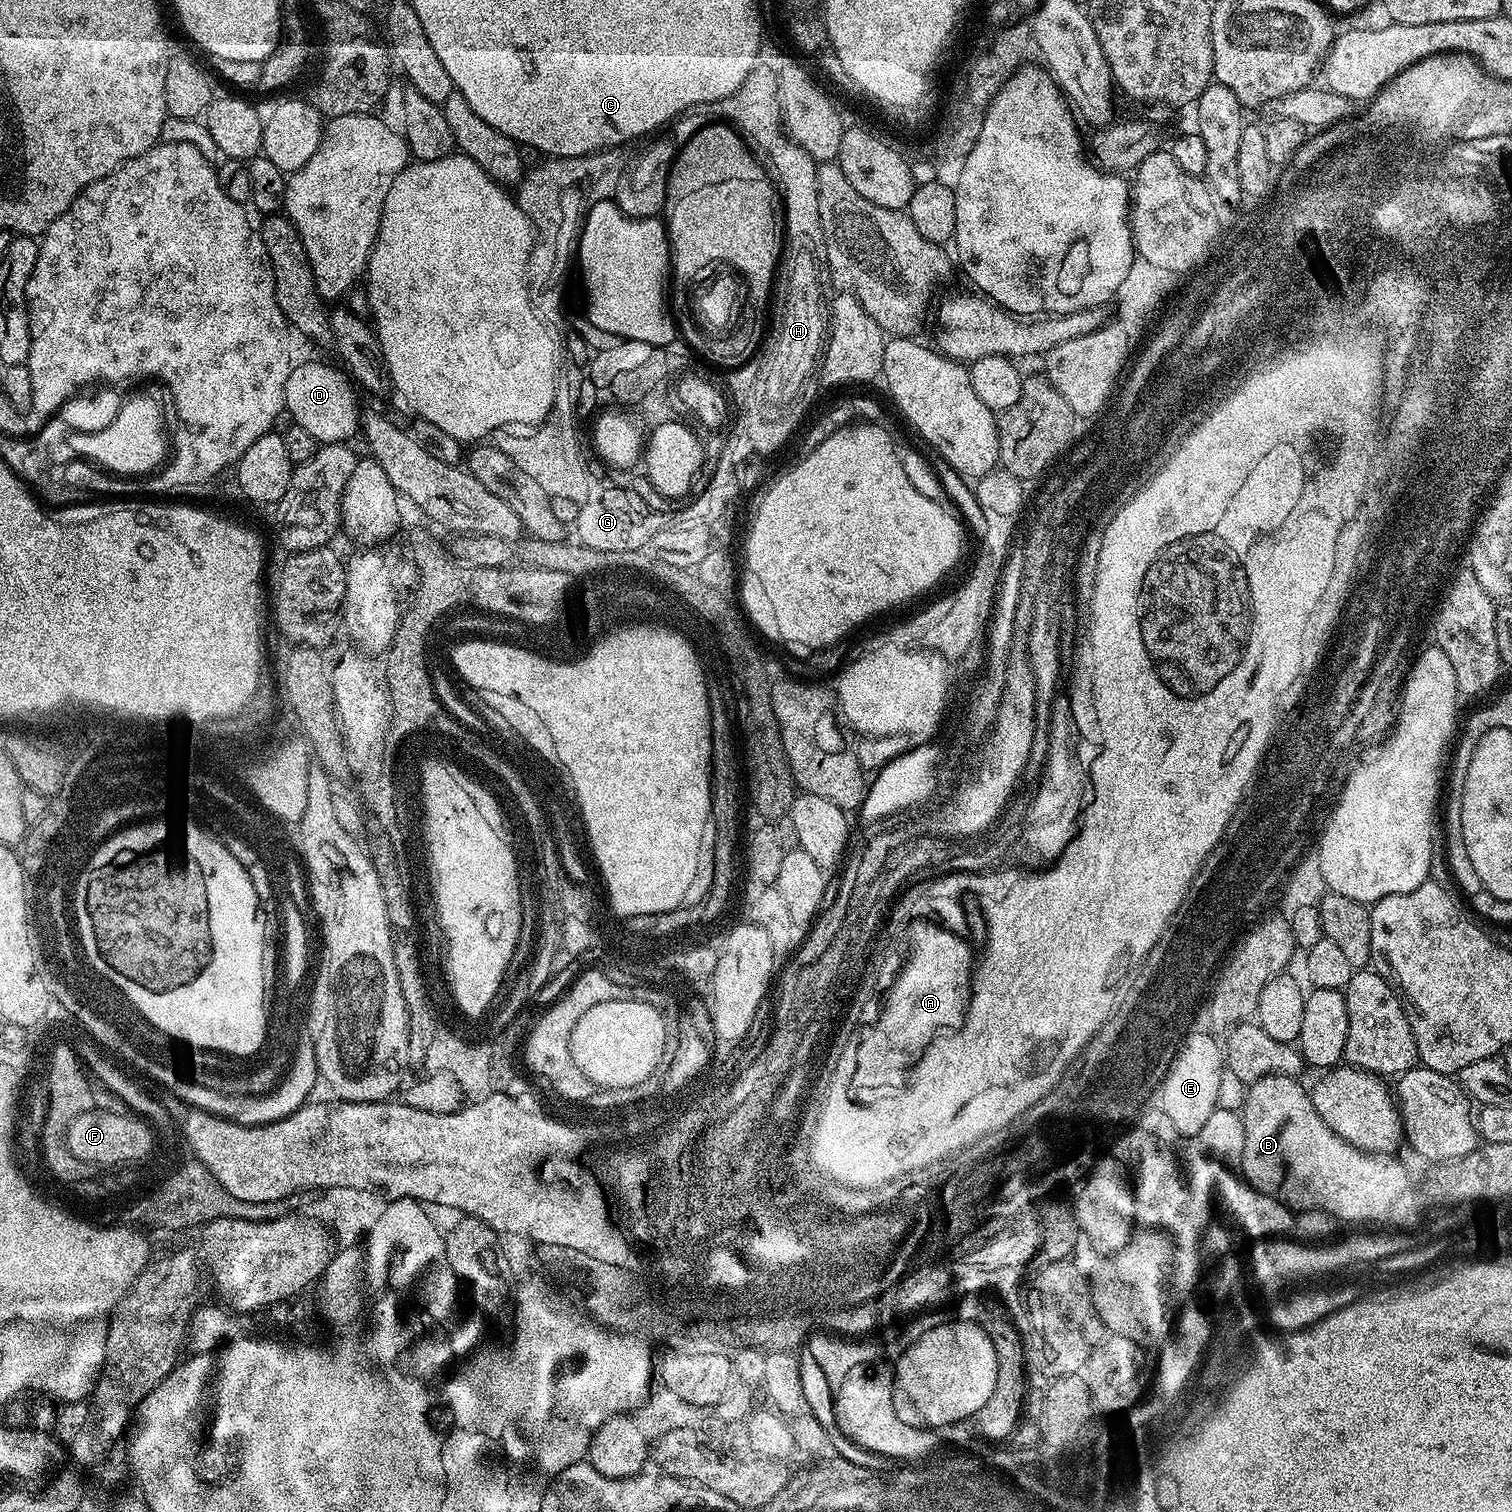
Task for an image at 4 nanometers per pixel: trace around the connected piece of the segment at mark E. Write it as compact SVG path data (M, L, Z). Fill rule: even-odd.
M1204 1032L1185 1035L1176 1049L1176 1057L1170 1061L1162 1076L1159 1107L1174 1122L1177 1132L1182 1136L1193 1136L1206 1126L1210 1114L1214 1114L1220 1100L1220 1087L1226 1080L1226 1065L1221 1041L1207 1036Z

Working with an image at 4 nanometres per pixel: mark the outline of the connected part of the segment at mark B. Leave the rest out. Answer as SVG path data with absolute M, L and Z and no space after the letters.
M1267 1076L1258 1078L1247 1085L1242 1107L1244 1121L1244 1145L1239 1171L1248 1185L1256 1191L1273 1196L1293 1210L1322 1210L1336 1217L1337 1221L1353 1220L1364 1224L1367 1220L1387 1221L1391 1207L1409 1191L1408 1172L1395 1159L1395 1155L1386 1152L1366 1152L1356 1148L1350 1142L1338 1138L1326 1122L1314 1110L1309 1089L1300 1085L1295 1076Z

